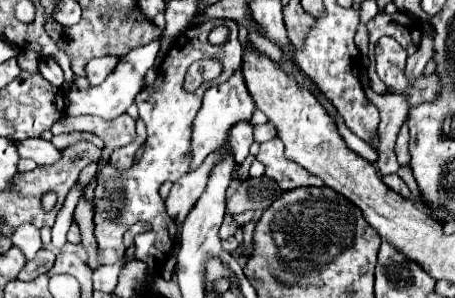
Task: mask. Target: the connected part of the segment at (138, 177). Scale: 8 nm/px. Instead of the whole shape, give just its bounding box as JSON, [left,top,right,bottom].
[95,19,243,263]

